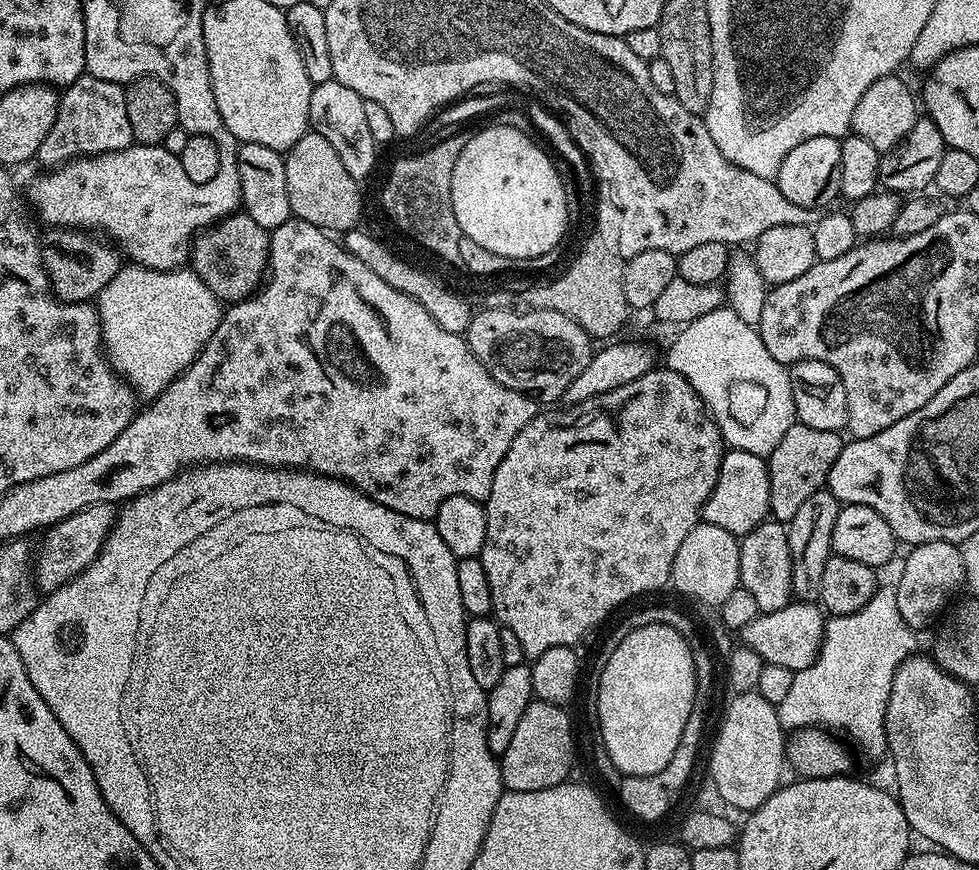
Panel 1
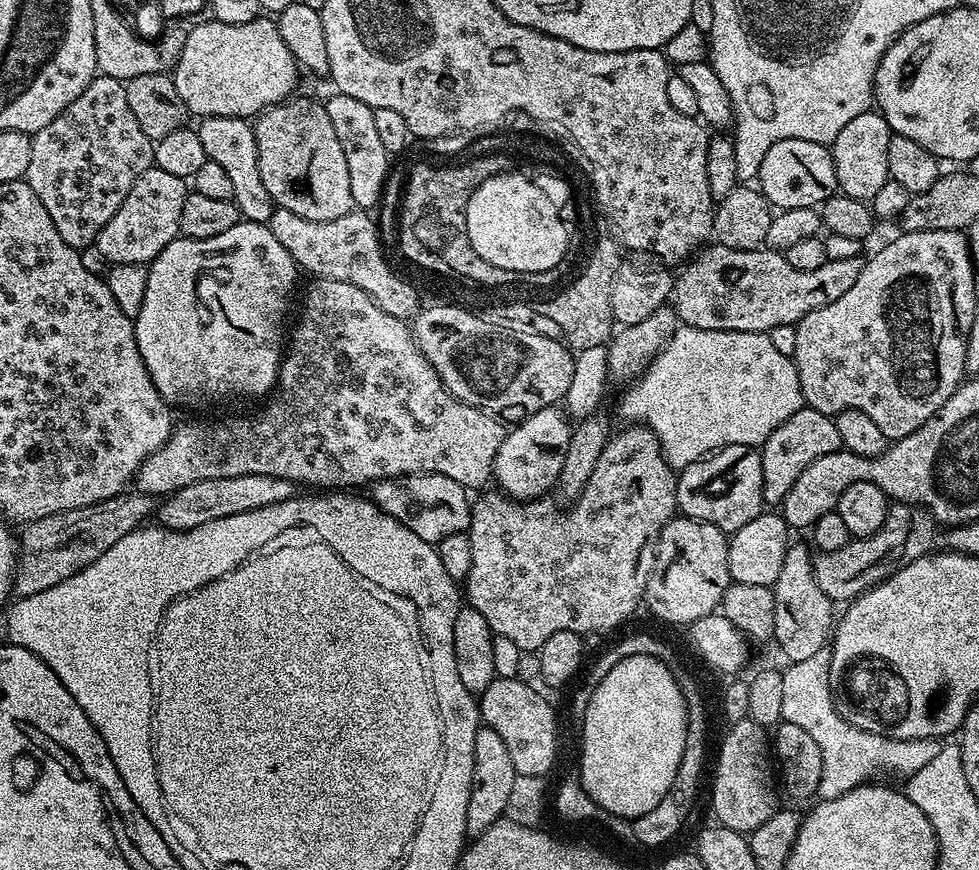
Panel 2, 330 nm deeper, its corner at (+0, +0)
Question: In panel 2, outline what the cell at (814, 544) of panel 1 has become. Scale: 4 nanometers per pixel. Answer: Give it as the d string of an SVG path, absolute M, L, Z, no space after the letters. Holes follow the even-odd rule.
M789 543L786 559L782 562L782 571L778 573L776 583L771 585L776 611L772 635L774 644L780 647L781 654L788 662L805 660L823 651L834 632L834 601L826 594L822 594L822 586L818 586L812 569L813 553L809 545L805 544Z

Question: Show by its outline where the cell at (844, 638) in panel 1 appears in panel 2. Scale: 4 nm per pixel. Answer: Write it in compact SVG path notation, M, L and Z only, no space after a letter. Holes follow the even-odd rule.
M820 651L805 660L789 663L787 667L783 669L782 678L782 720L785 724L802 726L802 730L814 738L814 746L818 746L818 754L822 756L818 792L823 799L838 798L850 789L879 777L876 776L879 772L917 772L930 762L930 758L934 758L934 754L938 754L942 746L939 739L899 740L856 728L840 715L832 701L828 681L828 672L832 669L831 651Z

